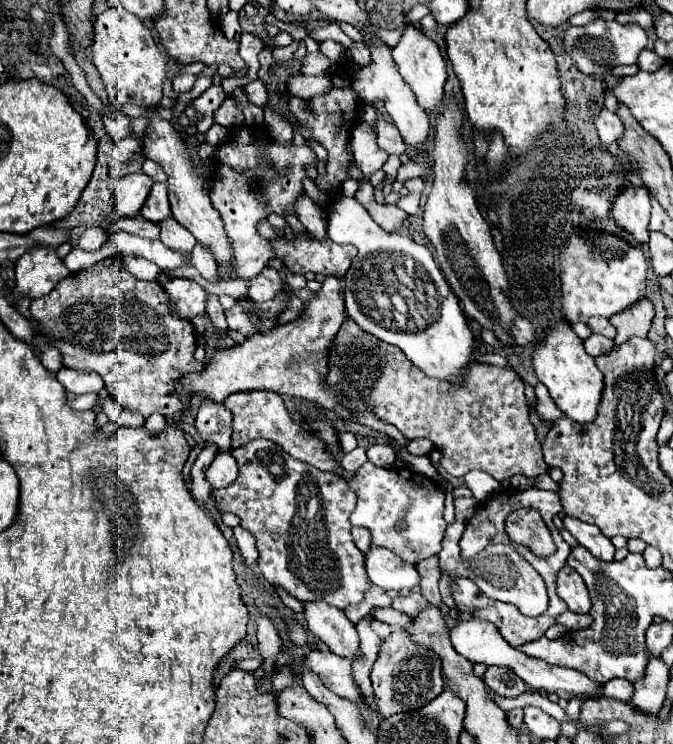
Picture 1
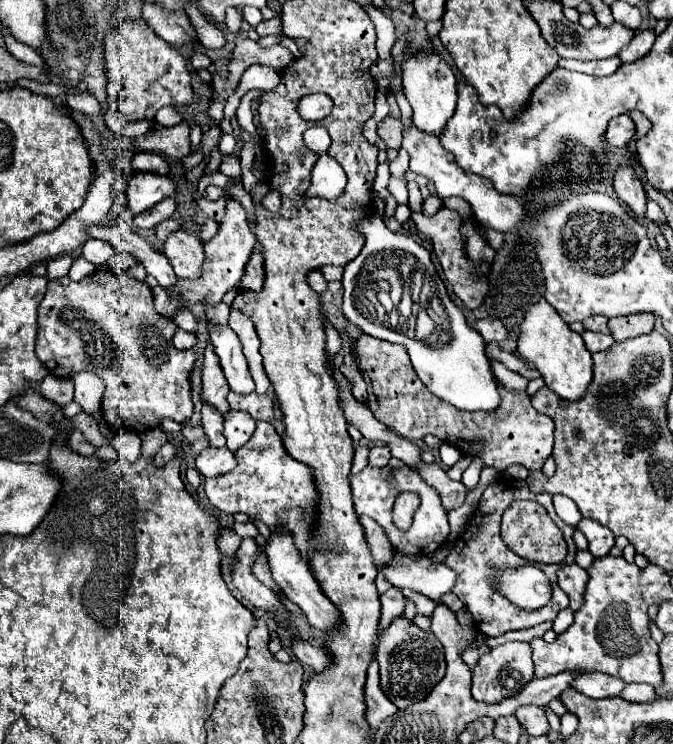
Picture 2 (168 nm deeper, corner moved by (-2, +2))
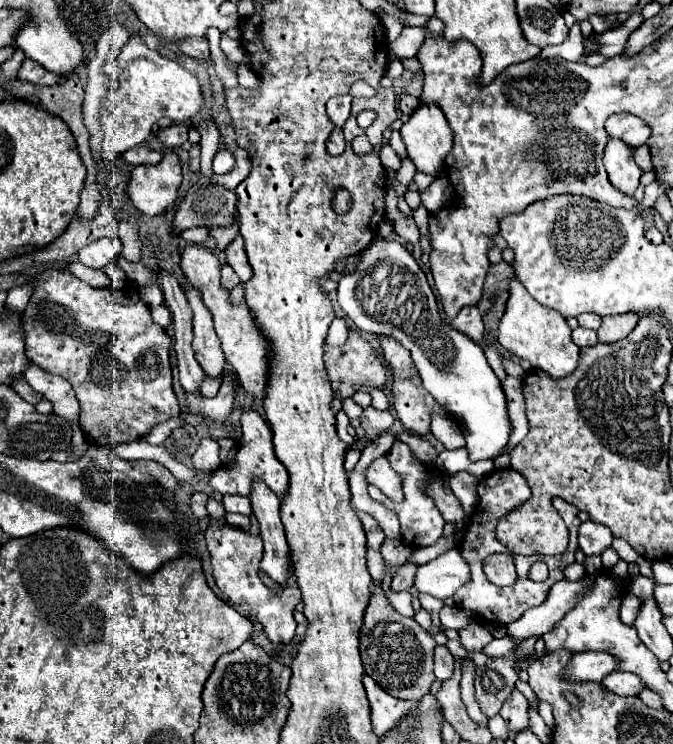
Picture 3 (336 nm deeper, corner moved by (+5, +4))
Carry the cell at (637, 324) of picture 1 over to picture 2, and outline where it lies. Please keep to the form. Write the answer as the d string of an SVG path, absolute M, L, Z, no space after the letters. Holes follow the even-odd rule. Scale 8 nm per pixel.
M633 314L633 316L621 316L621 318L611 318L609 328L611 336L617 342L623 342L627 338L635 338L641 334L649 334L653 330L653 314Z

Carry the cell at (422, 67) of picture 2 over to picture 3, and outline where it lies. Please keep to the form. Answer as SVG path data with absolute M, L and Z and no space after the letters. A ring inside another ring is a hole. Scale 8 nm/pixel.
M420 102L400 128L408 154L420 172L436 174L452 148L452 130L438 104Z

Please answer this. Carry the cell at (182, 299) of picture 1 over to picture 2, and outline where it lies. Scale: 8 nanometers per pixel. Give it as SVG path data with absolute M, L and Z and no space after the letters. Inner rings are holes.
M227 200L227 214L217 230L217 234L205 244L205 264L203 264L203 278L201 280L177 280L171 292L163 290L161 286L153 288L153 300L155 300L155 310L163 316L173 318L175 310L179 306L187 308L189 304L195 302L207 302L207 304L217 304L221 302L223 294L235 286L239 286L239 280L243 276L245 264L251 256L251 250L255 246L255 236L251 232L251 224L245 220L245 210L239 202Z

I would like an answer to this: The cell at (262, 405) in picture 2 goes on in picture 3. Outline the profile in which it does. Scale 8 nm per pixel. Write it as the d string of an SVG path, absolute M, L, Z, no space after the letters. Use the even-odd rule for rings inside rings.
M204 378L204 382L200 384L200 394L206 396L206 398L214 398L218 394L219 388L221 386L220 378Z

